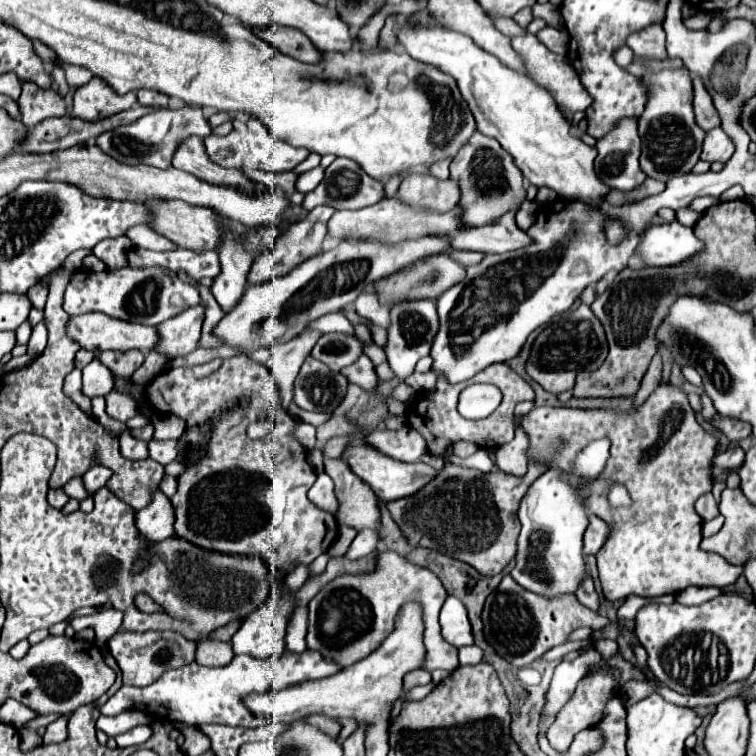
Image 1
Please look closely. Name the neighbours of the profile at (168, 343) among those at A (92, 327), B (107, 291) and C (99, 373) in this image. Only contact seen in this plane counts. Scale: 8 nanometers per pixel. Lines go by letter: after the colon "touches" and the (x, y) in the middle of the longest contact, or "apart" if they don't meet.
A: touches (159, 337)
B: touches (178, 313)
C: apart

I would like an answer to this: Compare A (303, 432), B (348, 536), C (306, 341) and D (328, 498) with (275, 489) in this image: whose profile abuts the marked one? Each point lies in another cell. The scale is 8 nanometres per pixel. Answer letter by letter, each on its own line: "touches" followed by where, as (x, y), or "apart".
A: touches (298, 439)
B: touches (330, 545)
C: touches (275, 387)
D: touches (310, 499)

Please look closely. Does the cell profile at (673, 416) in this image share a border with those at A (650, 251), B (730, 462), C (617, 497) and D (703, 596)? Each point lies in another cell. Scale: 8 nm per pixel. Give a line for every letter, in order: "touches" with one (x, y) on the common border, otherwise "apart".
A: apart
B: touches (713, 458)
C: touches (627, 493)
D: touches (700, 585)

